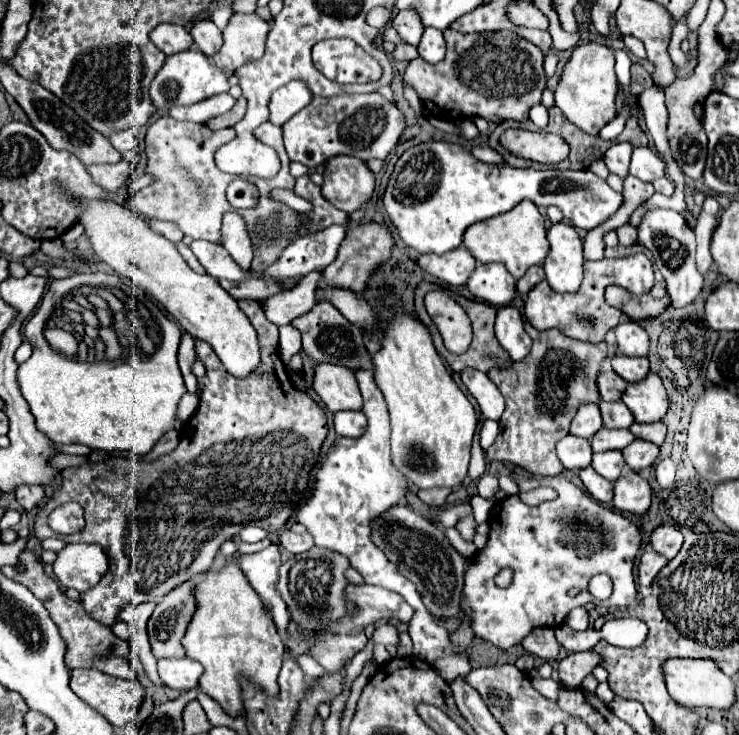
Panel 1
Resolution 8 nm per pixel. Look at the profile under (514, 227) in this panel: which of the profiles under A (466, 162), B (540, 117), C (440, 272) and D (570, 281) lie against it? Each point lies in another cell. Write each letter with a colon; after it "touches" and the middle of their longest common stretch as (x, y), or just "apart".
A: touches (498, 215)
B: apart
C: touches (470, 252)
D: touches (548, 242)

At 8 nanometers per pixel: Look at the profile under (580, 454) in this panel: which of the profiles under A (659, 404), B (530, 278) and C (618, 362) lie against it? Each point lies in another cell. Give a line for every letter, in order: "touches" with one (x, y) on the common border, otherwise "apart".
A: apart
B: apart
C: apart

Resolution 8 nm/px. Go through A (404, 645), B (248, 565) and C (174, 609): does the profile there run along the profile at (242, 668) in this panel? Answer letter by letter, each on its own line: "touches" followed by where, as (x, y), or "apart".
A: apart
B: touches (249, 582)
C: touches (191, 618)

